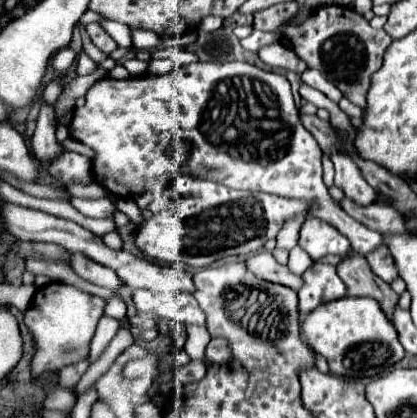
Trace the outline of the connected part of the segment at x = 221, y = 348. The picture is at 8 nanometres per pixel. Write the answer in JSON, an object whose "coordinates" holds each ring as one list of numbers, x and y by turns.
{"coordinates":[[211,338,211,342,207,344,207,358,211,362,217,364,225,364,231,358,231,350,229,350,229,342,225,338]]}

